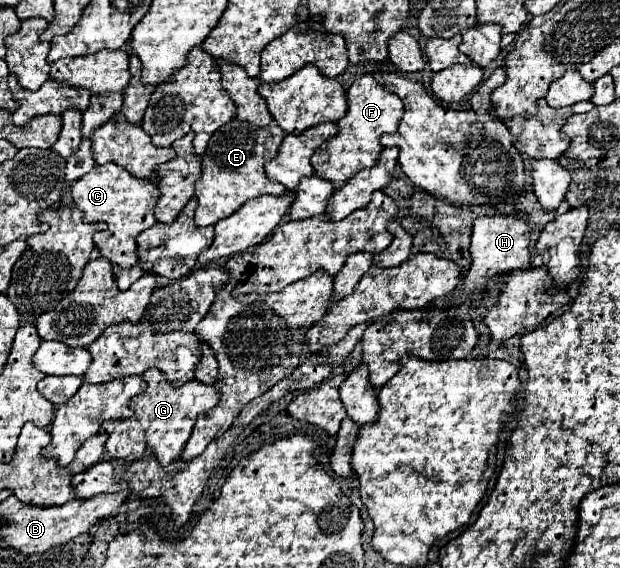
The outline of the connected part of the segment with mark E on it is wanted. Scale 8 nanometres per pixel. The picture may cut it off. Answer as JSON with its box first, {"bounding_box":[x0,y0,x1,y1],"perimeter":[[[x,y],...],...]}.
{"bounding_box":[194,119,286,227],"perimeter":[[[232,119],[220,127],[208,141],[208,149],[202,155],[202,177],[196,183],[198,207],[194,223],[198,227],[216,225],[220,219],[230,217],[246,201],[260,195],[284,195],[286,187],[270,181],[264,173],[264,165],[278,155],[284,131],[272,123],[270,127],[254,127],[246,121]]]}

